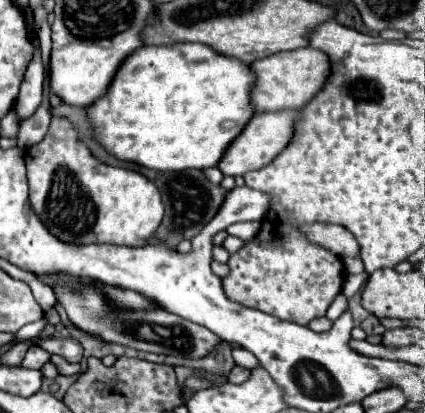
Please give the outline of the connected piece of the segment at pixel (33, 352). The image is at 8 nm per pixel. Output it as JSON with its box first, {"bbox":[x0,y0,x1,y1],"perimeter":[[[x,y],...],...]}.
{"bbox":[22,346,50,370],"perimeter":[[[34,346],[34,348],[30,348],[30,350],[28,350],[26,358],[22,360],[22,366],[40,370],[40,368],[42,368],[42,366],[44,366],[48,360],[50,360],[50,354],[48,354],[46,350],[42,350],[40,346]]]}

